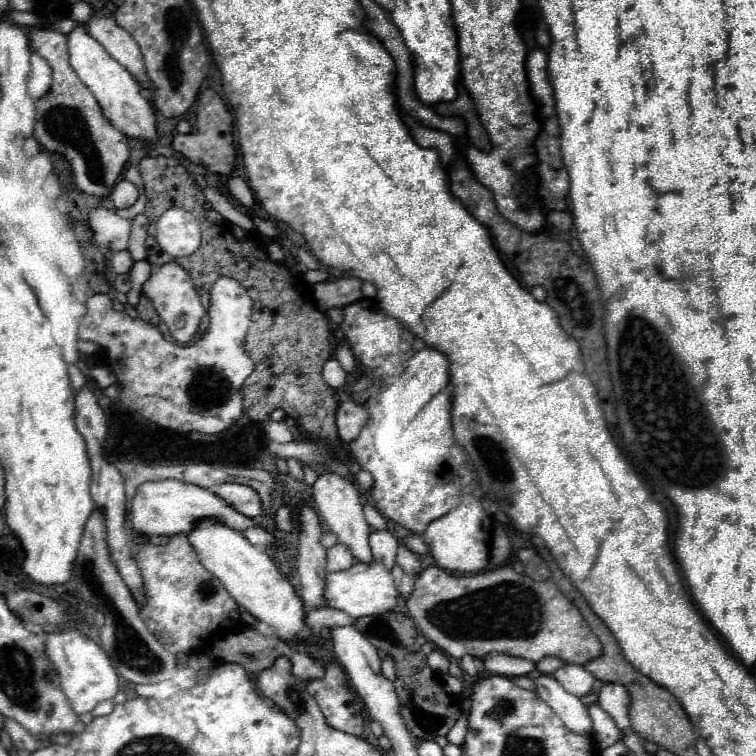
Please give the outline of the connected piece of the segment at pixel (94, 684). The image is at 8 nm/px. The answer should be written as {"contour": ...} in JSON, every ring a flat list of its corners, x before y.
{"contour":[[66,628,56,634,46,634,46,656,58,672,58,684,76,714,90,712,98,702,112,700,118,692,120,682,116,670,110,664,110,658,94,640,84,636,78,628]]}

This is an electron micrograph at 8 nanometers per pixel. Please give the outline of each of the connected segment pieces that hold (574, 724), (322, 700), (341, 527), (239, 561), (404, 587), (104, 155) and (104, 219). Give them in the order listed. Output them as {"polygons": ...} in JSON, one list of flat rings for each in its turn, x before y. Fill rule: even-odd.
{"polygons":[[[540,674,538,678,534,678,534,682,536,694,562,718,568,730,576,734,592,734,592,720,580,698,568,694,550,674]],[[336,662,326,666,322,680,308,680,308,694,312,694,328,722,328,726,352,734,364,734,364,716,358,702,346,686,346,676]],[[322,472,318,476,318,480,314,482,312,490,314,490,316,508,318,508,320,516,324,518,328,530,332,534,336,534,336,538,338,538,340,544,344,544,344,546,350,548,350,552,356,556,356,560,360,560,360,562,372,562,372,552,370,552,370,546,368,546,370,526,364,520,358,488,350,480,338,476,334,472]],[[202,518,196,522,196,526,188,532,188,542,192,544,200,564,224,584,240,608,272,626,282,640,306,640,310,636,310,630,302,622,306,614,302,600,264,550,252,546,238,530,232,530,218,518]],[[398,564,392,568,392,576,394,576,394,580,396,580,396,588,398,588,400,596,402,596,402,598,408,598,410,592,412,592,412,588,414,588,414,576,404,574,404,570,400,570]],[[32,28,30,48,46,58,54,70,50,92,36,100,36,140,42,144,44,150,66,156,72,166,74,184,82,192,102,198,108,196,130,156,126,136,102,114,102,108,92,92,74,74,72,66,68,64,68,46,64,34,52,28]],[[106,208,90,210,90,226,94,232,94,244,108,248,110,252,128,250,128,238,132,222,120,218,116,212]]]}

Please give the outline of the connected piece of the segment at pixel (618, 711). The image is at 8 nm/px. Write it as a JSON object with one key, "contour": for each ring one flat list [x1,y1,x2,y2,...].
{"contour":[[612,682,602,684,602,688,598,692,598,704,614,718,614,722,616,722,616,726,620,726,620,730,630,728,630,716,628,716,630,694,626,692,624,686,612,684]]}

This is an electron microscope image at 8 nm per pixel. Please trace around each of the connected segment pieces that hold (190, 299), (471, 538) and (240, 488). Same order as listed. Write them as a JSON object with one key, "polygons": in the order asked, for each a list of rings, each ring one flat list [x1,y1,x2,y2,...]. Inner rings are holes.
{"polygons":[[[166,262,162,266,152,264,152,274,144,282,142,294,154,304,158,316,168,326,168,330,170,330,170,334,172,334,172,338,176,342,186,344,186,342,190,342,194,338,194,334,196,334,196,330,200,326,200,320,206,314,206,310,204,310,202,302,198,298,198,292,194,288,194,282,192,282,190,274,178,262]],[[466,494,460,506,450,510,446,516,430,522,422,538,440,568,458,574,477,573,486,569,489,564,492,518,484,512,482,502,476,496]],[[220,484,220,488,216,488,216,496,224,498,236,512,240,512,240,514,244,514,248,518,256,518,262,512,260,498,250,486,244,486,244,484]]]}

